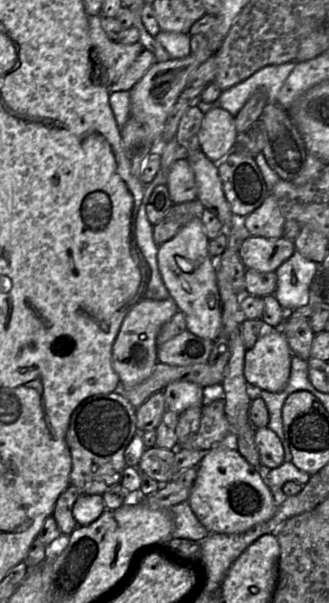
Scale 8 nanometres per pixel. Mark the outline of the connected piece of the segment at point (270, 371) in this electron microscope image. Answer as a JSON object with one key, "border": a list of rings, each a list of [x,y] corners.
{"border":[[[280,328],[266,329],[256,344],[247,349],[244,375],[254,391],[279,392],[286,387],[293,353]]]}

